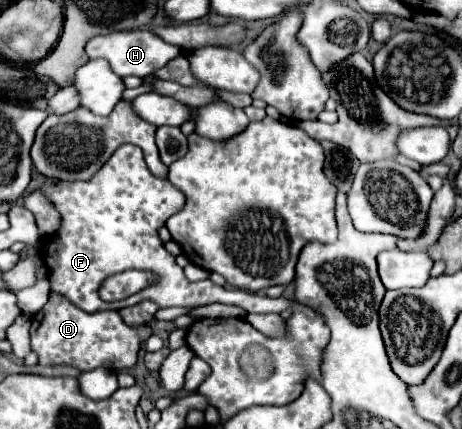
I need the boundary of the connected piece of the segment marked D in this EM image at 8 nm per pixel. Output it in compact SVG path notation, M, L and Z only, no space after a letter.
M50 294L48 304L32 316L30 340L32 350L38 354L38 364L42 366L74 366L80 372L96 370L100 366L108 370L132 368L138 360L142 342L150 336L148 326L126 326L118 312L94 312L88 314L74 306L60 294Z

